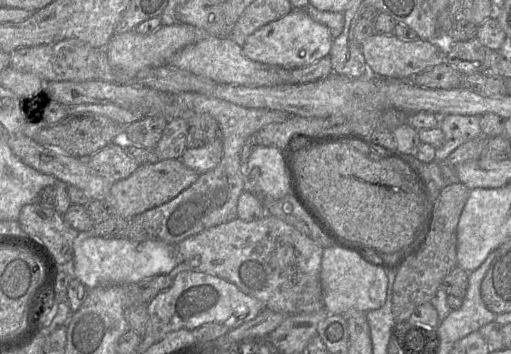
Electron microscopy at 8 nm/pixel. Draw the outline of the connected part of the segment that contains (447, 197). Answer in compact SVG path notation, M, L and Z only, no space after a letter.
M448 181L437 199L434 199L429 229L414 253L399 267L395 277L392 296L395 323L407 322L418 306L429 303L445 276L458 266L457 226L469 191L459 181Z

